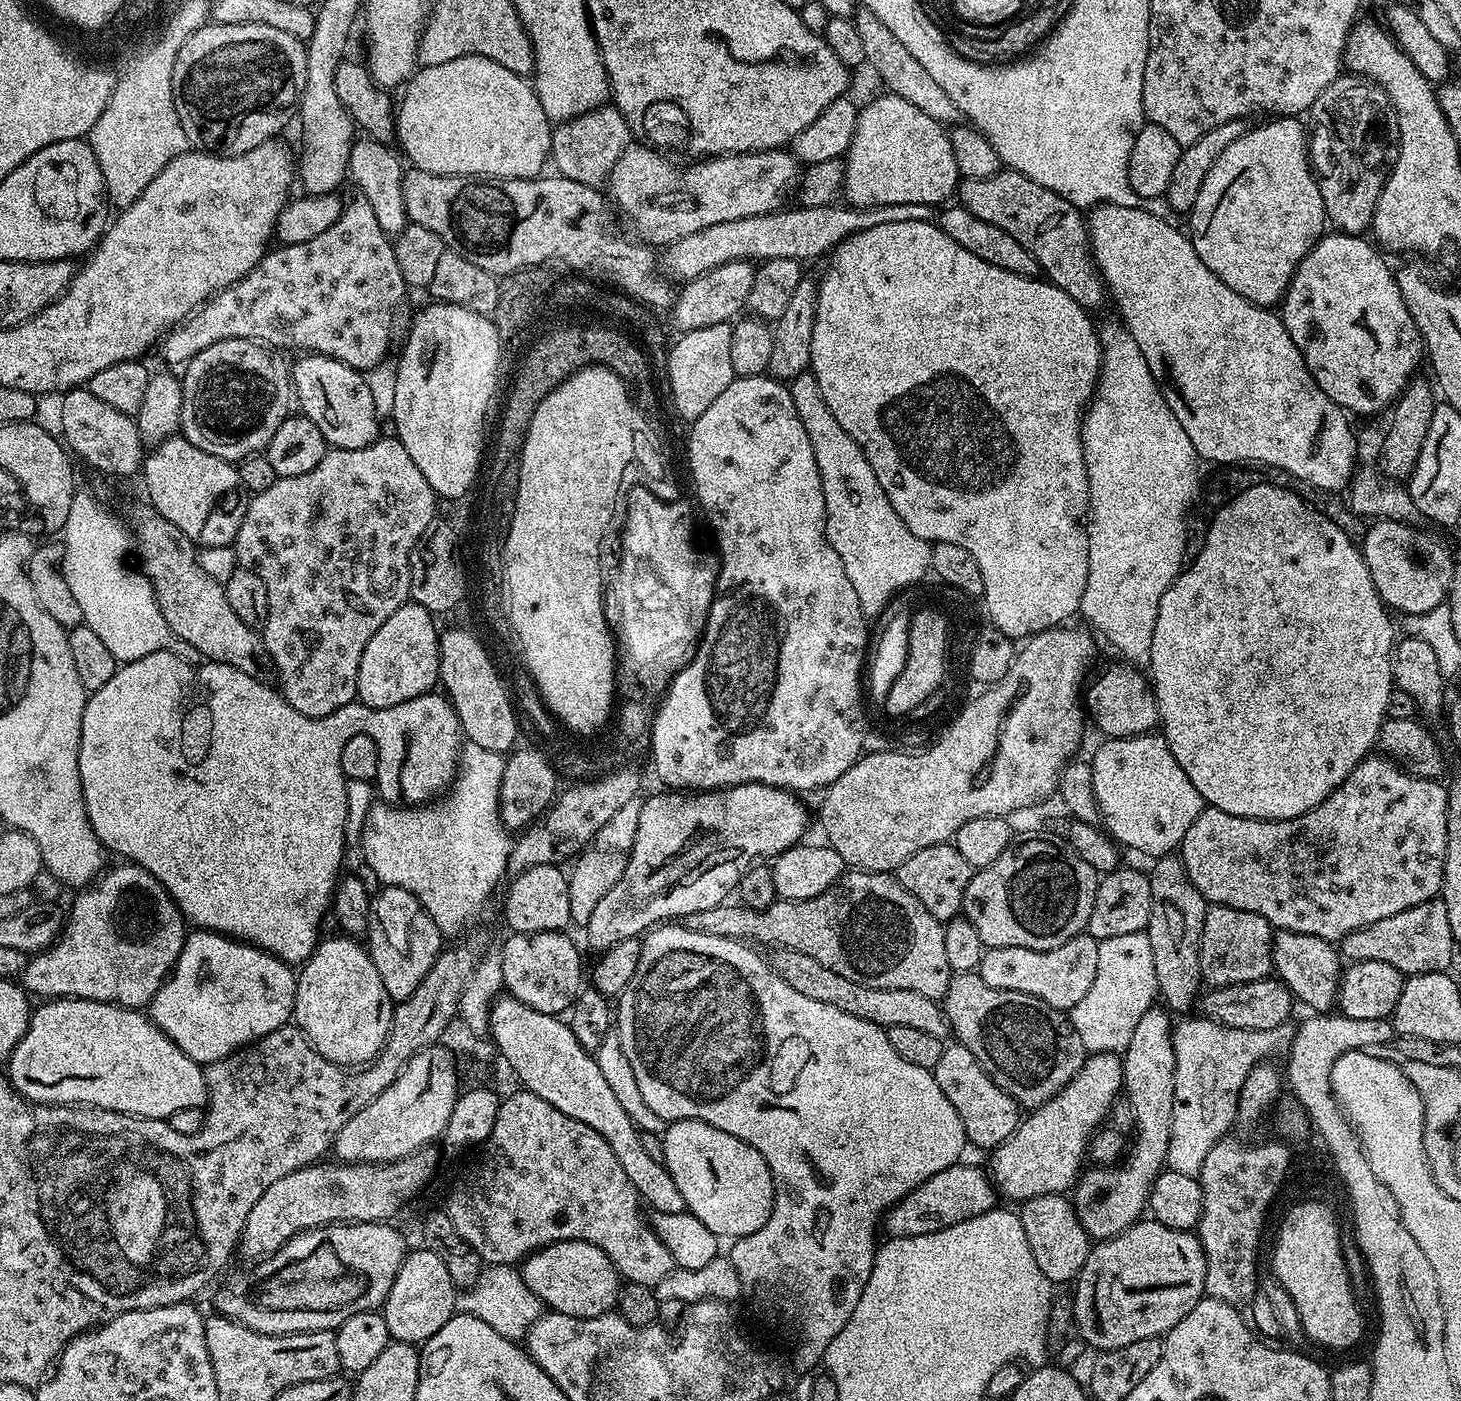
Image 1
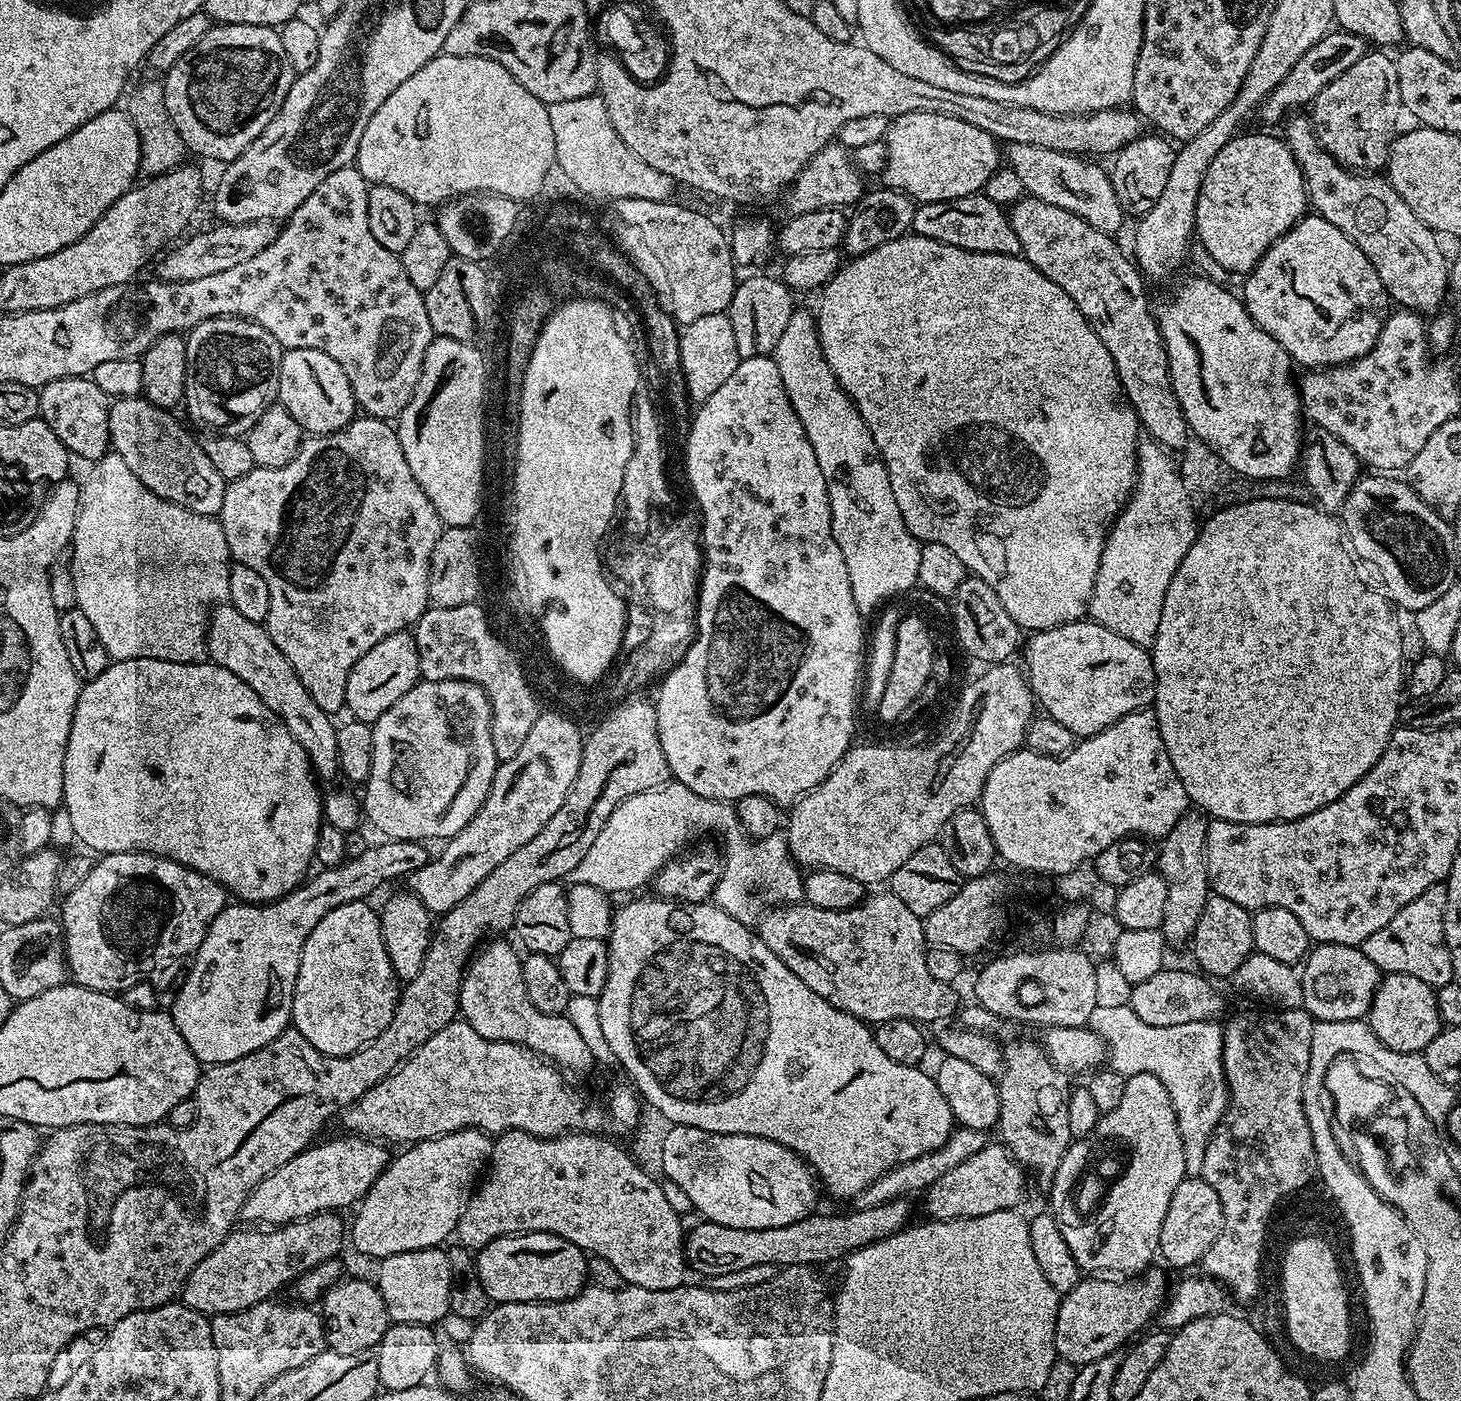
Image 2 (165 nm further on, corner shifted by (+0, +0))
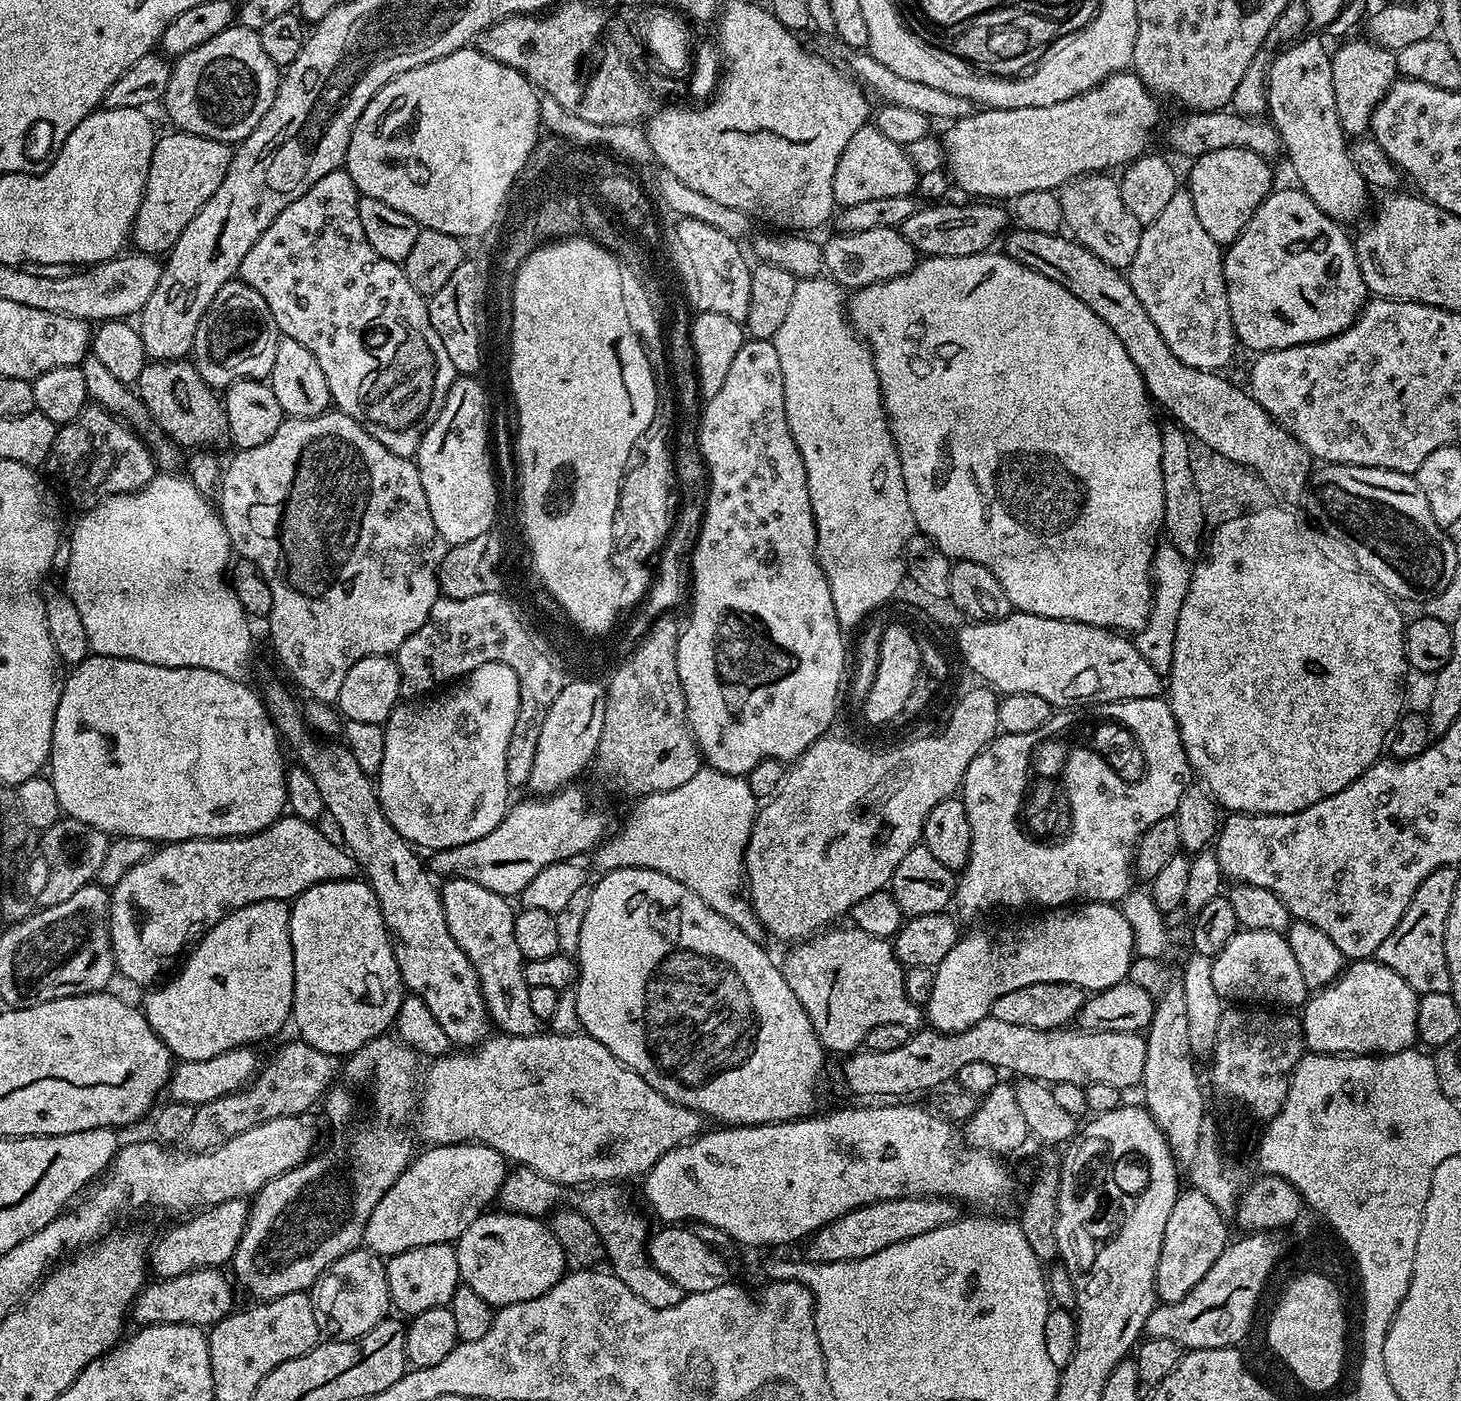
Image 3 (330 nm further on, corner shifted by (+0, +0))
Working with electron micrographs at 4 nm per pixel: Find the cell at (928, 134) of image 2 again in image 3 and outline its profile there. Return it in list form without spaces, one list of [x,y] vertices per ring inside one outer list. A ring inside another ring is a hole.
[[[1131,70],[1116,72],[1110,78],[1106,78],[1098,86],[1086,90],[1081,96],[1075,96],[1062,102],[1054,102],[1054,106],[1022,106],[1021,108],[984,108],[983,110],[973,111],[971,116],[961,120],[953,120],[947,125],[948,128],[942,135],[944,154],[946,157],[946,171],[951,179],[951,183],[962,191],[969,192],[972,198],[1000,198],[1005,196],[1011,198],[1018,194],[1026,194],[1029,190],[1046,190],[1051,192],[1059,190],[1064,185],[1069,184],[1075,176],[1082,176],[1090,172],[1107,173],[1109,170],[1123,169],[1132,163],[1139,156],[1145,155],[1148,144],[1148,135],[1152,132],[1152,127],[1160,120],[1161,101],[1148,91],[1148,87],[1136,77],[1136,73]]]

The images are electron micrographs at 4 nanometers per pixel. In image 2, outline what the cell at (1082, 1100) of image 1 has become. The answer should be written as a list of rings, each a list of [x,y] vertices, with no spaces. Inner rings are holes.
[[[987,1143],[978,1153],[971,1154],[964,1162],[958,1163],[952,1170],[947,1170],[946,1174],[938,1178],[923,1193],[924,1208],[933,1220],[964,1220],[966,1217],[978,1218],[982,1214],[994,1214],[995,1212],[1006,1212],[1019,1209],[1020,1203],[1024,1200],[1024,1176],[1026,1172],[1021,1165],[1012,1159],[1003,1143]]]

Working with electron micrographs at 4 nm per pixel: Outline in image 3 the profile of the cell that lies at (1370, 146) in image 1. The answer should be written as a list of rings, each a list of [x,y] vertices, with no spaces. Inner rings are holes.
[[[1348,38],[1343,41],[1344,44],[1337,52],[1331,53],[1332,58],[1332,81],[1334,82],[1334,106],[1338,110],[1338,118],[1345,136],[1349,138],[1360,138],[1365,135],[1372,127],[1372,115],[1382,102],[1382,98],[1390,90],[1390,86],[1398,78],[1396,70],[1396,53],[1391,52],[1380,44],[1372,43],[1371,39],[1352,40]]]

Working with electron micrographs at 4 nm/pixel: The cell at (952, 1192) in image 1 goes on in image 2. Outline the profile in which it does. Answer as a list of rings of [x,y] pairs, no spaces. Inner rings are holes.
[[[897,1199],[886,1202],[884,1205],[874,1206],[872,1209],[849,1210],[845,1216],[819,1216],[813,1214],[794,1222],[790,1226],[774,1226],[770,1230],[738,1230],[734,1226],[722,1226],[713,1220],[701,1219],[700,1224],[687,1229],[684,1237],[684,1259],[687,1267],[692,1268],[700,1276],[711,1278],[722,1274],[734,1274],[738,1270],[747,1270],[749,1266],[765,1265],[766,1263],[777,1266],[789,1264],[806,1264],[821,1266],[827,1260],[839,1261],[847,1257],[849,1252],[857,1252],[870,1246],[876,1240],[885,1240],[900,1232],[913,1219],[912,1208],[907,1199]]]

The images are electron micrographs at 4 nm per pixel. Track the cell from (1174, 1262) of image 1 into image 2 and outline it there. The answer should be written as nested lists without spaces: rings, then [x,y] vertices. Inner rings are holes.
[[[1149,1267],[1135,1278],[1121,1279],[1124,1280],[1121,1284],[1116,1278],[1084,1278],[1074,1290],[1063,1293],[1054,1326],[1057,1357],[1077,1366],[1089,1364],[1094,1358],[1120,1352],[1129,1341],[1139,1337],[1147,1329],[1144,1327],[1161,1315],[1164,1301],[1170,1295],[1165,1269],[1156,1267]]]

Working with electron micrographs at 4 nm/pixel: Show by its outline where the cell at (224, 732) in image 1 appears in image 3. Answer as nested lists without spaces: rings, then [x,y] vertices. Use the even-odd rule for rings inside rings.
[[[90,654],[72,672],[63,677],[58,698],[58,710],[54,714],[54,734],[50,757],[50,779],[54,794],[58,794],[60,811],[65,817],[86,822],[98,830],[107,832],[109,837],[133,836],[153,842],[173,840],[205,840],[206,838],[230,838],[231,836],[253,836],[263,828],[269,828],[274,821],[285,815],[288,799],[284,773],[286,763],[280,757],[282,741],[276,727],[264,709],[264,701],[247,688],[244,680],[226,678],[205,668],[171,668],[154,666],[150,662],[119,660],[113,656]]]

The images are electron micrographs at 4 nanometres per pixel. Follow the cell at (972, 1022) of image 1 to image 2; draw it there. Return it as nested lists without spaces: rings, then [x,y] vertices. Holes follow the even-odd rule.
[[[1012,1040],[1003,1045],[1004,1072],[998,1077],[1000,1090],[1000,1117],[996,1123],[999,1139],[1008,1149],[1013,1160],[1023,1166],[1029,1173],[1036,1175],[1036,1180],[1044,1186],[1051,1185],[1056,1176],[1058,1166],[1066,1154],[1073,1138],[1070,1134],[1068,1095],[1072,1093],[1073,1085],[1068,1084],[1069,1073],[1061,1072],[1052,1065],[1052,1059],[1039,1043],[1032,1040]]]

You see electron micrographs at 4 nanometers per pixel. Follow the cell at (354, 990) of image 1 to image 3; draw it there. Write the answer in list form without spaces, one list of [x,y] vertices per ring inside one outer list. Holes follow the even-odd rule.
[[[363,879],[327,880],[310,886],[290,904],[290,942],[294,950],[294,994],[291,1023],[296,1023],[299,1039],[314,1050],[337,1058],[347,1058],[374,1038],[385,1035],[395,1025],[406,989],[400,978],[392,949],[392,937],[382,918],[378,898]]]

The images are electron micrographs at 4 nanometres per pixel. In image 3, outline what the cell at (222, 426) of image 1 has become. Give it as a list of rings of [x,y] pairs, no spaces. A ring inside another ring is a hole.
[[[237,278],[226,282],[226,286],[214,294],[214,302],[210,302],[206,314],[202,314],[190,359],[213,390],[227,390],[239,380],[267,381],[274,370],[274,354],[278,354],[280,339],[280,329],[262,294]]]

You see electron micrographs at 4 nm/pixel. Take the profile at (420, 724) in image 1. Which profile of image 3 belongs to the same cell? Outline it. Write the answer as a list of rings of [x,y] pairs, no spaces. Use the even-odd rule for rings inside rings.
[[[486,662],[443,690],[417,700],[417,704],[397,703],[391,718],[382,725],[388,741],[400,740],[397,748],[390,746],[382,753],[382,766],[375,781],[382,810],[390,826],[420,850],[453,848],[486,838],[504,821],[510,807],[506,750],[510,734],[514,734],[514,722],[518,722],[520,674],[502,662]]]

